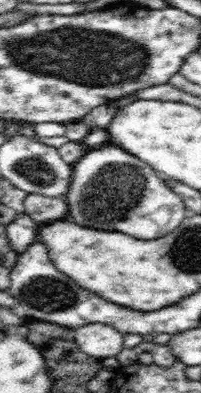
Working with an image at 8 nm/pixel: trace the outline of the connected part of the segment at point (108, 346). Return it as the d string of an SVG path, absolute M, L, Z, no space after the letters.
M88 324L74 330L79 349L98 359L118 356L124 348L124 335L107 324Z

